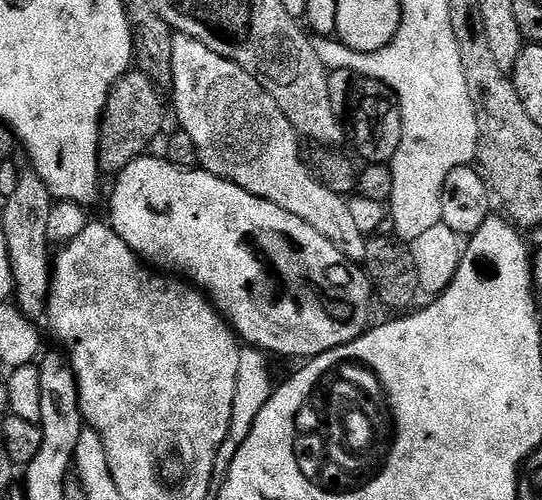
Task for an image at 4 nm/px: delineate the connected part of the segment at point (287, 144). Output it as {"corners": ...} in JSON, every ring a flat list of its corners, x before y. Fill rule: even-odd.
{"corners":[[175,35,173,36,173,63,171,64,171,83,169,86,170,92,175,92,175,113,177,116,179,116,179,125,178,128,182,130,182,132,185,132,189,135,189,139,193,139,193,147,197,147,197,155,199,156,199,165,202,166,202,168,206,169,207,172,212,173,213,175,217,175,218,177,224,177,227,181,231,181,236,185,237,187,241,187,245,191,249,191,253,195,257,195,261,199,265,199,269,203,273,203,277,207,281,207,281,211,289,211,289,215,297,215,297,219,302,219,303,222,309,223,309,227,313,227,313,231,319,232,320,235,325,235,325,239,329,239,329,243,333,243,333,247,337,247,337,251,341,251,341,255,345,255,349,258,350,261,356,262,356,263,363,263,366,262,367,259,367,242,368,238,365,236,365,234,356,226,356,221,354,221,352,212,350,210,350,207,348,205,348,198,344,196,342,193,334,193,333,191,329,191,329,187,325,187,322,185,321,182,318,181,313,174,311,174,310,169,307,167,307,162,304,160,304,158,301,156,301,149,299,153,299,144,301,144,301,138,298,133,296,133,295,129,291,126,289,123,289,119,285,119,285,115,281,111,281,107,277,107,277,103,273,99,273,95,269,95,265,91,265,87,261,87,261,83,257,83,257,79,254,77,252,73,249,71,245,71,241,67,237,67,237,63,233,63,229,59,225,59,221,55,217,55,213,51,209,51,209,47,205,47,205,43,197,43,197,39,189,39,188,37,182,36,182,35]]}

